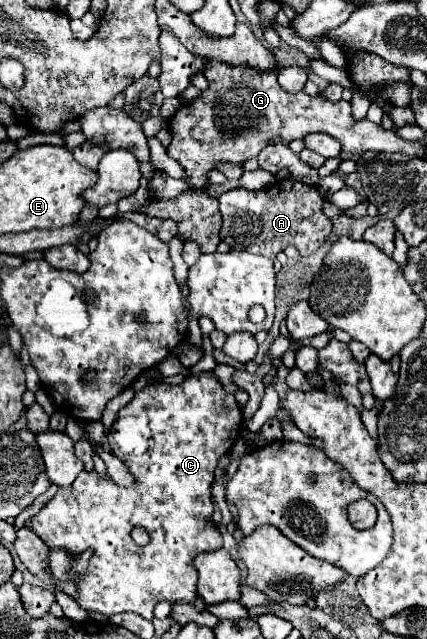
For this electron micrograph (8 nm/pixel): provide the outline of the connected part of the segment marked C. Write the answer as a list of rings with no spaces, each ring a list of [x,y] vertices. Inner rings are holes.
[[[202,372],[202,374],[196,374],[196,376],[188,376],[184,378],[180,384],[172,386],[172,384],[150,384],[146,386],[144,390],[140,390],[130,404],[126,404],[124,408],[120,408],[114,424],[110,426],[108,430],[108,444],[110,444],[110,452],[122,460],[126,466],[128,466],[128,472],[132,474],[132,478],[136,480],[136,486],[132,488],[122,488],[122,486],[116,486],[108,474],[100,476],[98,472],[86,472],[82,470],[78,474],[78,478],[74,480],[72,486],[68,488],[58,488],[56,496],[34,516],[26,522],[26,528],[30,528],[36,536],[40,536],[50,548],[60,548],[64,550],[68,556],[78,556],[82,550],[80,548],[94,548],[94,556],[90,558],[88,562],[88,572],[82,580],[76,580],[76,588],[78,588],[78,594],[76,594],[76,602],[80,608],[88,610],[88,612],[100,612],[104,616],[112,616],[112,614],[118,614],[118,612],[136,612],[140,614],[142,618],[146,620],[152,620],[154,618],[154,606],[162,600],[166,602],[194,602],[196,600],[196,580],[198,580],[198,574],[192,566],[192,560],[200,554],[200,552],[210,552],[210,550],[218,550],[222,546],[222,534],[220,530],[216,528],[216,524],[212,522],[212,514],[214,514],[214,504],[212,504],[212,494],[210,494],[210,488],[212,488],[212,480],[214,480],[214,470],[218,466],[218,460],[230,452],[236,436],[238,436],[238,430],[242,426],[242,410],[238,406],[238,402],[234,404],[234,394],[226,394],[222,384],[218,382],[218,378],[212,374],[212,372]],[[134,526],[142,526],[148,536],[150,536],[150,542],[146,546],[138,546],[132,536],[130,536],[130,530]]]

